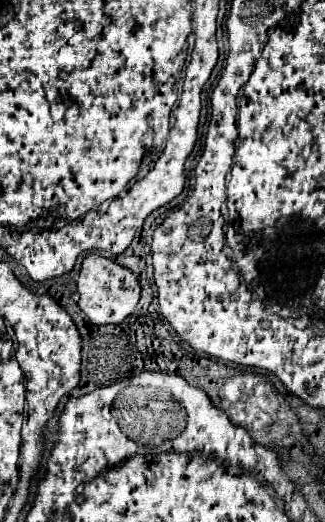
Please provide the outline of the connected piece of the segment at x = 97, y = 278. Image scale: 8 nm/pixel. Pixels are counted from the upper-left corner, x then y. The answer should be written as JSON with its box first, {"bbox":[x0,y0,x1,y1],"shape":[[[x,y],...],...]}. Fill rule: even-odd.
{"bbox":[77,254,141,324],"shape":[[[89,254],[79,272],[77,292],[81,294],[79,308],[87,314],[91,324],[121,324],[135,310],[141,286],[139,278],[131,270],[115,264],[109,258],[103,258],[101,254]]]}

